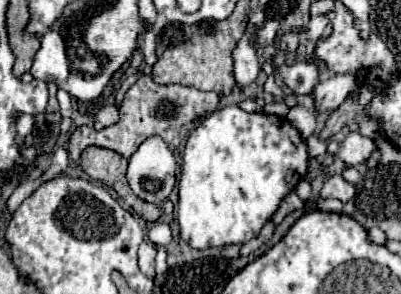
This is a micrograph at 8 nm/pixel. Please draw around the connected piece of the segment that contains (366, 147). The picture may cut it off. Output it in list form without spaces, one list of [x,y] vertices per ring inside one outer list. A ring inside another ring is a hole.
[[[350,131],[346,135],[346,139],[340,143],[340,149],[338,149],[338,157],[350,165],[350,167],[356,167],[360,163],[366,163],[366,159],[370,157],[374,149],[374,141],[364,137],[362,133],[358,131]]]

